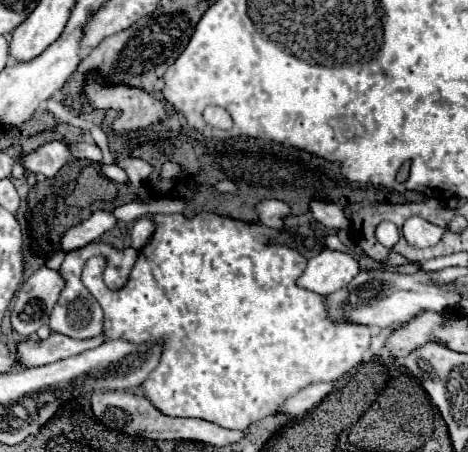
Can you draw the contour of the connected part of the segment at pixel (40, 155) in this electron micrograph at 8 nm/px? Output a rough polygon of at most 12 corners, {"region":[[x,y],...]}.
{"region":[[51,141],[19,155],[19,163],[45,177],[71,159],[69,145]]}

